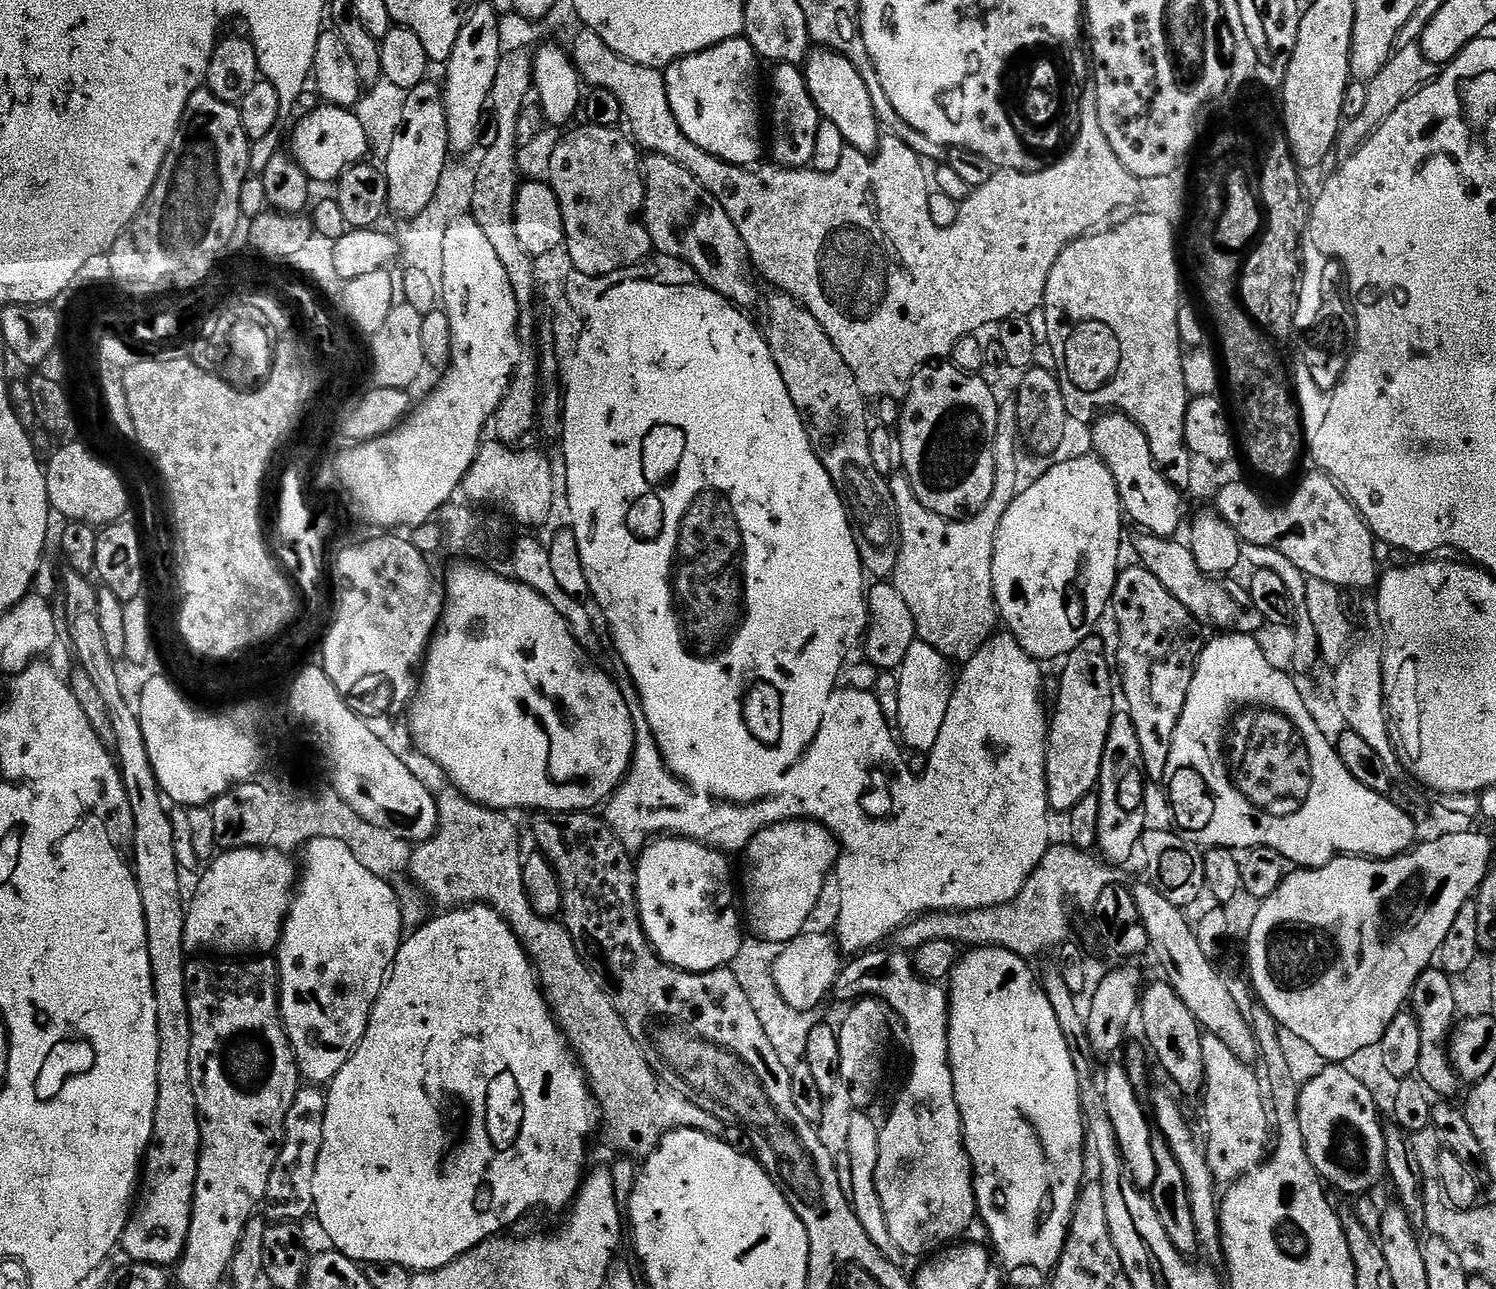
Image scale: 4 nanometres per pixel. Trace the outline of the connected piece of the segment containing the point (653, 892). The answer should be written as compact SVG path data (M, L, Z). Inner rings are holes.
M656 838L653 839L651 842L645 843L643 845L642 851L639 853L638 859L635 861L634 864L634 871L636 873L636 905L638 906L638 910L640 911L640 924L644 927L644 933L646 934L646 938L652 943L652 949L656 951L656 953L662 957L668 964L673 964L676 968L683 969L684 972L712 972L715 968L722 968L729 961L729 957L732 956L732 953L736 952L737 945L739 945L739 941L742 939L742 934L739 932L739 926L736 925L736 921L738 921L738 914L740 913L741 909L738 907L738 888L732 885L732 868L728 865L729 857L725 855L725 853L718 852L714 848L707 848L705 844L699 844L696 840L686 840L683 838Z

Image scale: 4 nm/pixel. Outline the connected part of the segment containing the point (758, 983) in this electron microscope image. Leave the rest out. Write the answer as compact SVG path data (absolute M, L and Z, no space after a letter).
M748 944L744 948L744 954L740 958L740 966L734 972L746 991L746 996L750 998L754 1012L757 1014L759 1021L762 1022L766 1036L770 1038L770 1044L774 1046L775 1053L782 1060L782 1064L787 1068L793 1069L796 1065L803 1063L807 1055L809 1031L812 1028L813 1021L808 1020L803 1013L792 1008L785 999L782 998L778 990L777 983L774 982L773 970L768 970L768 960L772 952L766 946L758 944Z

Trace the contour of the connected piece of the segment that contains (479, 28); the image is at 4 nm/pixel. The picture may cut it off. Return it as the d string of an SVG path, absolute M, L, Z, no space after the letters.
M490 2L479 4L469 11L464 20L458 42L454 42L454 50L446 61L448 73L442 79L448 147L453 153L468 152L475 146L476 131L479 130L480 119L484 116L484 104L486 108L502 55L499 36L501 13Z

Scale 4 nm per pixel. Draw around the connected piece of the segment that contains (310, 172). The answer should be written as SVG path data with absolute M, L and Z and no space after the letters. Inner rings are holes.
M327 102L308 112L296 124L292 132L290 155L302 166L309 181L331 185L343 170L352 164L359 164L369 155L369 143L362 123L351 107Z

